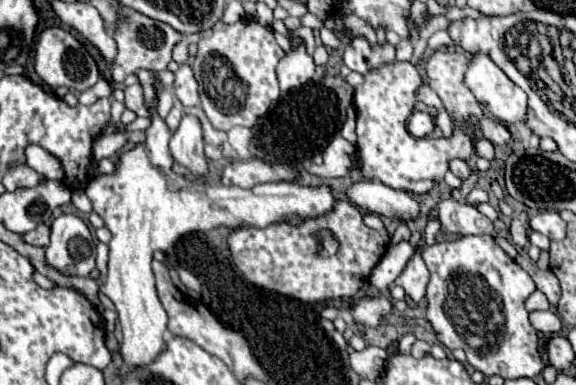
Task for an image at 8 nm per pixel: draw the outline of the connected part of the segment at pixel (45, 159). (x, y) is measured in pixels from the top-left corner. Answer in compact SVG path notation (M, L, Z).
M28 145L24 149L24 155L26 155L26 165L32 167L36 173L44 175L46 179L62 179L64 177L62 163L46 149L42 149L38 145Z

